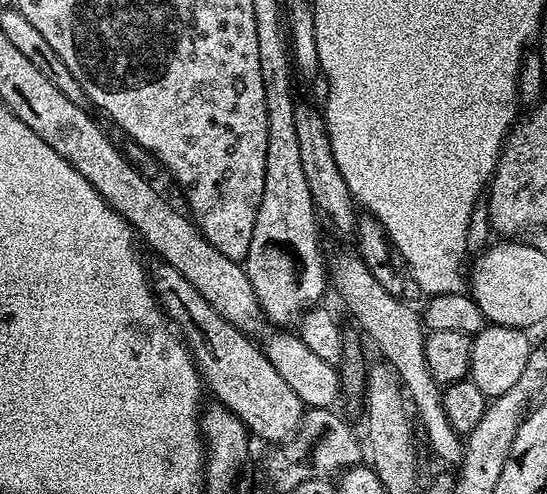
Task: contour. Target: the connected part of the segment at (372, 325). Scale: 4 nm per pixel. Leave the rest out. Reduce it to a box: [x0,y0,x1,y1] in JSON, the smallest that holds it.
[327,252,464,467]

